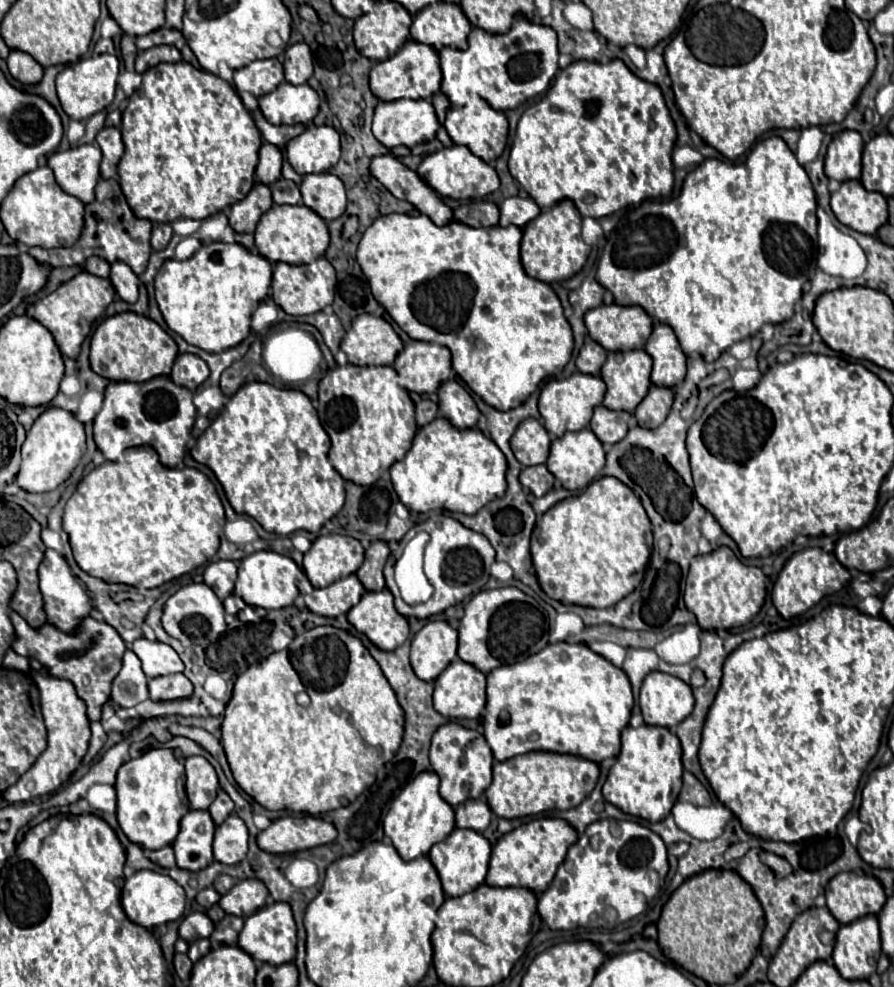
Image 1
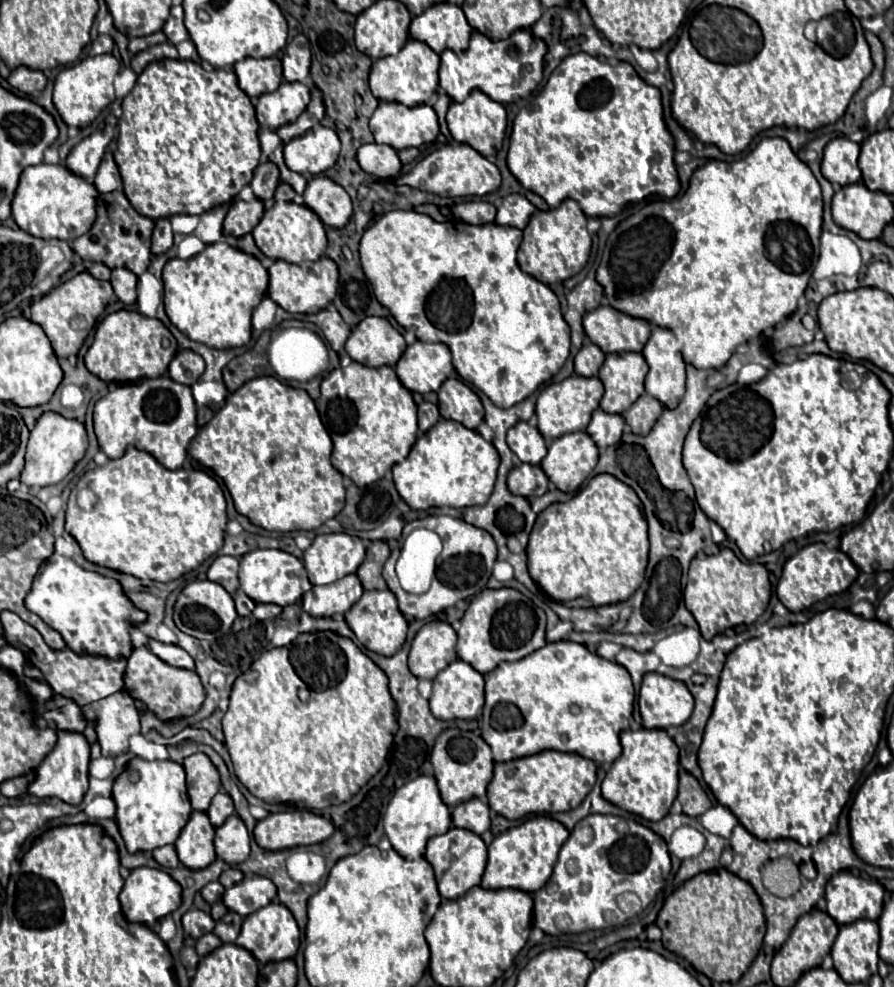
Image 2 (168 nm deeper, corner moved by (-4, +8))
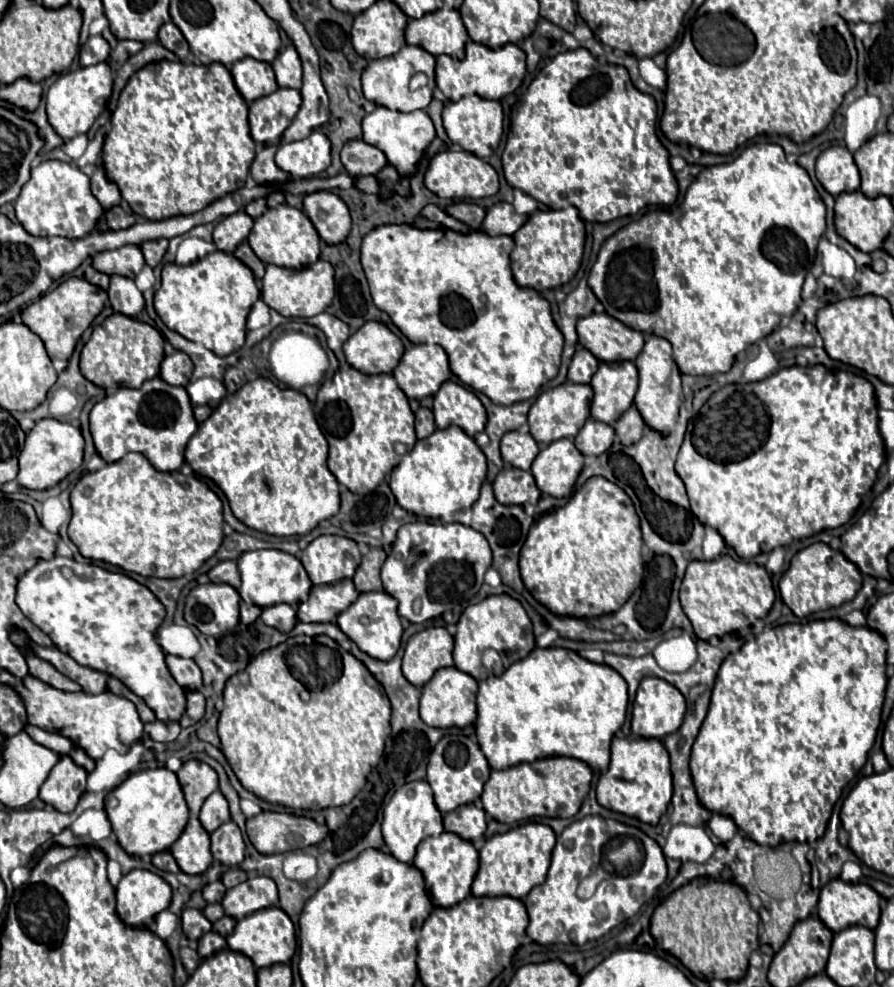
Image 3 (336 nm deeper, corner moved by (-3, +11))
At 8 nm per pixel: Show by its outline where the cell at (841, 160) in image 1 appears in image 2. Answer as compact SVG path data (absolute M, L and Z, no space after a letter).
M836 137L824 147L824 159L822 159L822 175L834 185L838 183L840 187L850 185L850 183L860 183L860 169L858 169L858 153L860 145L846 139L846 137Z

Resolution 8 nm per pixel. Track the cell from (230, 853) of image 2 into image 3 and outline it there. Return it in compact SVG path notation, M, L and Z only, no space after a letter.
M229 820L211 834L211 852L225 866L239 866L245 858L245 842L239 826Z

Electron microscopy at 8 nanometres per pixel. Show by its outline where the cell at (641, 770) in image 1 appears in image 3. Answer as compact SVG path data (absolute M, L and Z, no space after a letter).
M615 738L611 744L611 764L597 782L597 802L613 812L657 824L667 812L673 796L673 778L669 768L669 752L657 738Z

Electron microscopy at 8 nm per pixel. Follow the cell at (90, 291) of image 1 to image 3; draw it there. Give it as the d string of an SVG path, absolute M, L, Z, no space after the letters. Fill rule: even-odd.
M71 276L65 282L61 282L55 290L43 294L37 302L29 304L21 314L23 314L23 322L45 342L47 354L53 360L55 358L67 360L73 354L79 336L87 330L87 326L103 310L105 300L107 300L107 292L103 288L97 288L95 284L89 284L89 280L85 280L85 278ZM65 318L73 318L75 328L67 328Z

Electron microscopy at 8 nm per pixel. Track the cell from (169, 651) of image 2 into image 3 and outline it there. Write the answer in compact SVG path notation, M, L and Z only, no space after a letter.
M165 654L165 662L167 662L171 676L177 680L179 686L189 688L189 690L201 688L201 670L191 658L179 658L173 654Z

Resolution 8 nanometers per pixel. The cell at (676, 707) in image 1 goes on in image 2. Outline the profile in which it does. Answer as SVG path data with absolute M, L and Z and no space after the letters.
M646 675L638 693L638 709L644 729L680 727L692 715L694 699L684 683L664 675Z

